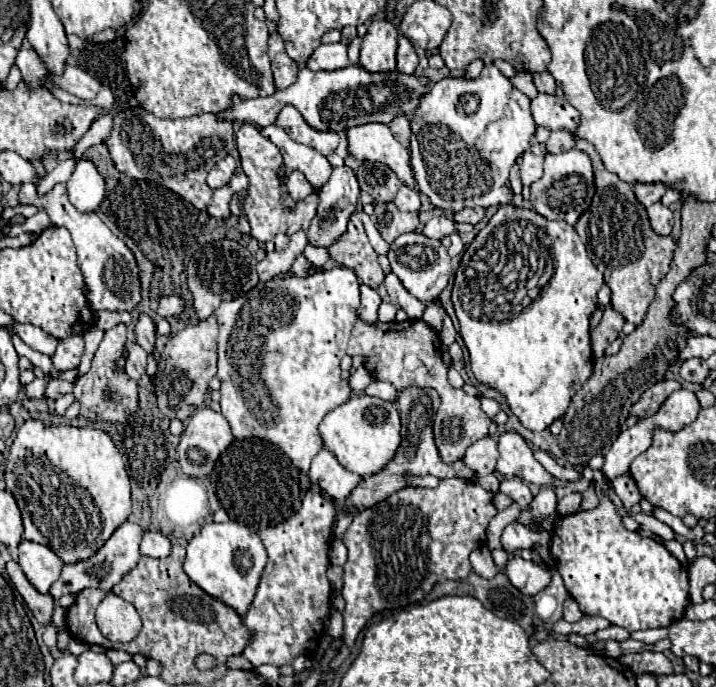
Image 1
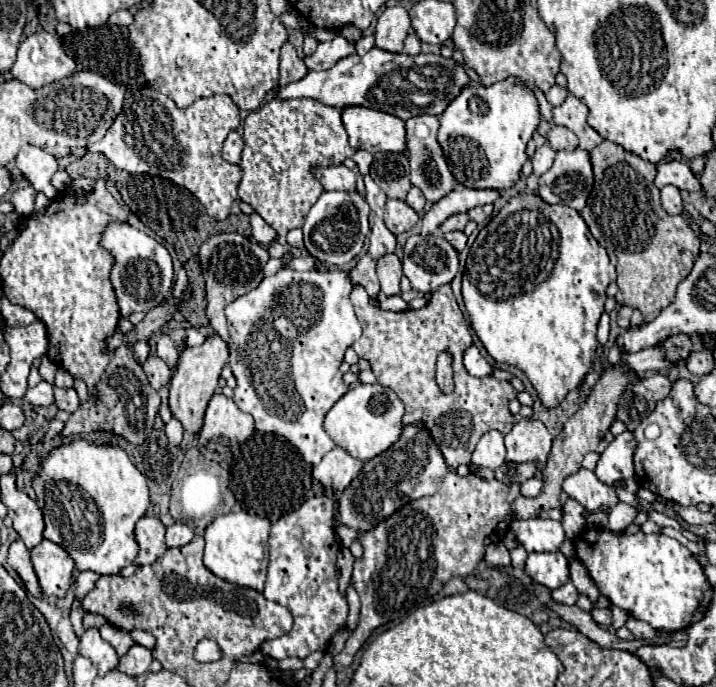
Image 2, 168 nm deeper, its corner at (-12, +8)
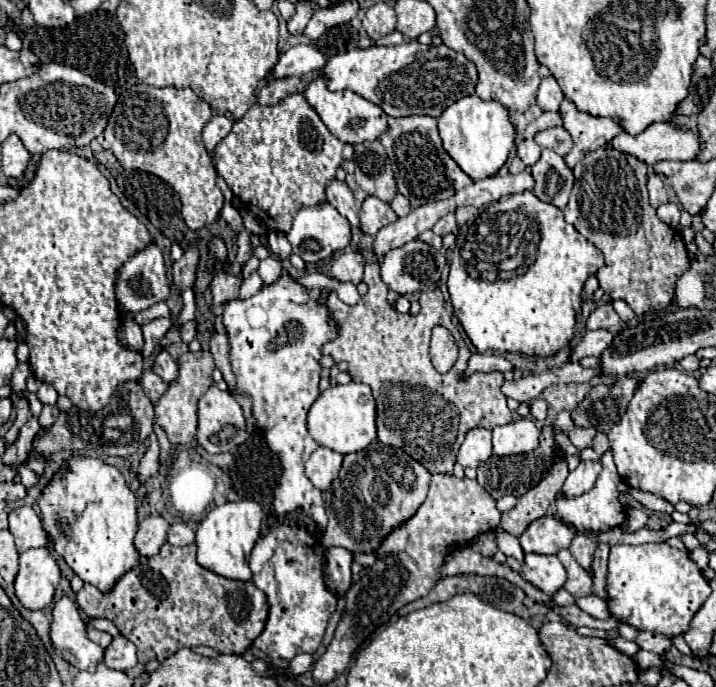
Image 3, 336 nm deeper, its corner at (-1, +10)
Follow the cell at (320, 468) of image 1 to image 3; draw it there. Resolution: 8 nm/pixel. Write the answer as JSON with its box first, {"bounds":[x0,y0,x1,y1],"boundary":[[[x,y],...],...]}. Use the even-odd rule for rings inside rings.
{"bounds":[305,447,343,491],"boundary":[[[317,447],[311,453],[309,461],[305,463],[305,475],[317,489],[327,491],[331,487],[331,481],[339,475],[341,461],[343,461],[341,453],[335,453],[327,447]]]}

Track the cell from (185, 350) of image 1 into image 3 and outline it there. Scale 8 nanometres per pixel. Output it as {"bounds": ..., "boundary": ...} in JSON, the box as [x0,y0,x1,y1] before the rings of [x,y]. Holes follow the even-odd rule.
{"bounds":[155,351,215,445],"boundary":[[[199,351],[199,353],[185,353],[179,357],[179,377],[165,395],[159,399],[155,405],[155,419],[161,425],[161,429],[167,433],[167,439],[177,445],[177,443],[191,443],[195,439],[197,431],[197,401],[199,397],[213,385],[213,371],[215,369],[214,359],[209,351]]]}

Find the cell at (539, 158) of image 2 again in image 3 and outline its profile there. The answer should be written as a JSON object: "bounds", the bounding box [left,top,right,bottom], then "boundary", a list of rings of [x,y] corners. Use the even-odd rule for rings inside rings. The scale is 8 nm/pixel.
{"bounds":[517,139,541,165],"boundary":[[[523,139],[517,145],[517,155],[525,165],[535,165],[537,159],[541,157],[541,147],[533,139]]]}

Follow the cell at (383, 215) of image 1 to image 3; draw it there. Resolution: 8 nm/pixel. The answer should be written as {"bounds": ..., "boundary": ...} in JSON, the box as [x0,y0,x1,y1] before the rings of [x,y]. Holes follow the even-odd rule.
{"bounds":[361,197,397,235],"boundary":[[[367,197],[361,207],[361,223],[363,231],[369,235],[375,235],[381,227],[397,221],[397,215],[389,207],[389,203],[377,199],[377,197]]]}

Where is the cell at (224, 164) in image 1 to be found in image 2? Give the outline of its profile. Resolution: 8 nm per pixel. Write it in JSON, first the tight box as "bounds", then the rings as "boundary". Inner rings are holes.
{"bounds":[222,131,244,163],"boundary":[[[232,131],[232,135],[228,135],[228,139],[224,141],[224,149],[222,149],[222,157],[228,163],[240,163],[242,159],[242,149],[244,149],[244,139],[238,131]]]}

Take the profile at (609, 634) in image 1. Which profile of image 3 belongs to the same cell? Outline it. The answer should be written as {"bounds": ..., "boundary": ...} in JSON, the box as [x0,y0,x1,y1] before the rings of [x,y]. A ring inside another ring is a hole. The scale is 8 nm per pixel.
{"bounds":[577,595,609,619],"boundary":[[[587,595],[587,597],[579,597],[577,599],[577,605],[589,613],[591,617],[595,619],[609,619],[609,609],[607,609],[607,601],[605,599],[599,599],[597,595]]]}

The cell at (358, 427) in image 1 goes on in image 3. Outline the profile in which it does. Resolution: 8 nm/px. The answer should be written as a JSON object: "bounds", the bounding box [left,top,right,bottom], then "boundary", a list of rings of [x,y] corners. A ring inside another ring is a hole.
{"bounds":[307,381,377,455],"boundary":[[[353,381],[347,385],[331,385],[311,405],[307,415],[307,429],[309,429],[309,435],[319,445],[329,447],[341,455],[365,449],[377,437],[375,401],[373,401],[371,389],[367,385],[353,383]]]}

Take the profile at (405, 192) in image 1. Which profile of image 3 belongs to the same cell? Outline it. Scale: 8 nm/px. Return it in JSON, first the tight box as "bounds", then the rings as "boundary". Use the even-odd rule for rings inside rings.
{"bounds":[391,193,411,217],"boundary":[[[397,193],[397,197],[391,201],[391,207],[393,207],[393,211],[397,213],[397,217],[405,217],[405,215],[411,211],[409,199],[405,199],[405,197],[399,195],[399,193]]]}

